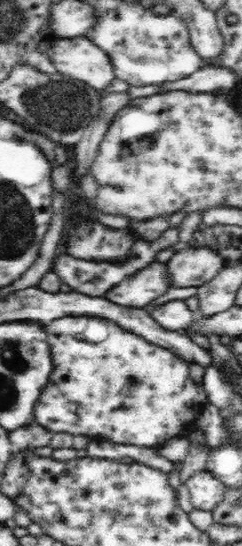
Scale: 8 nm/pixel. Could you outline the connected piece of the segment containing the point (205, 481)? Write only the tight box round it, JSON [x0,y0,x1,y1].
[184,471,224,511]

